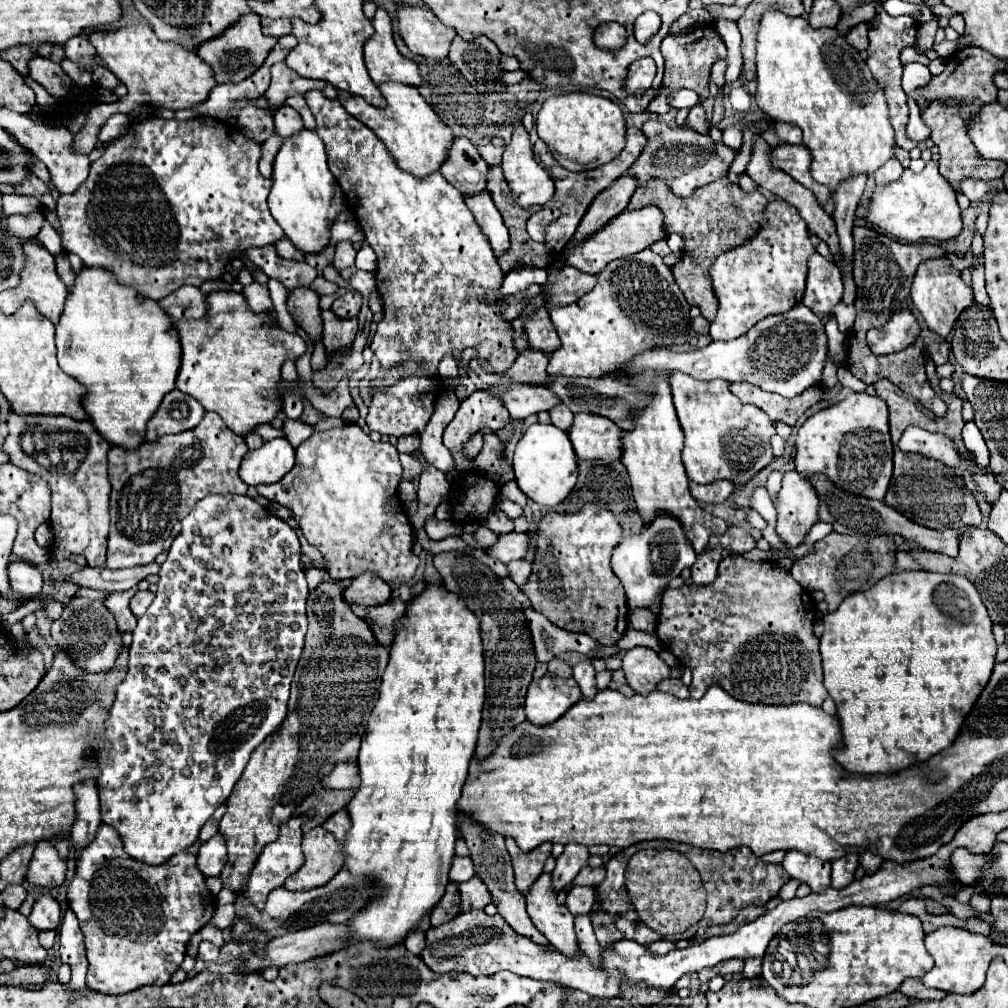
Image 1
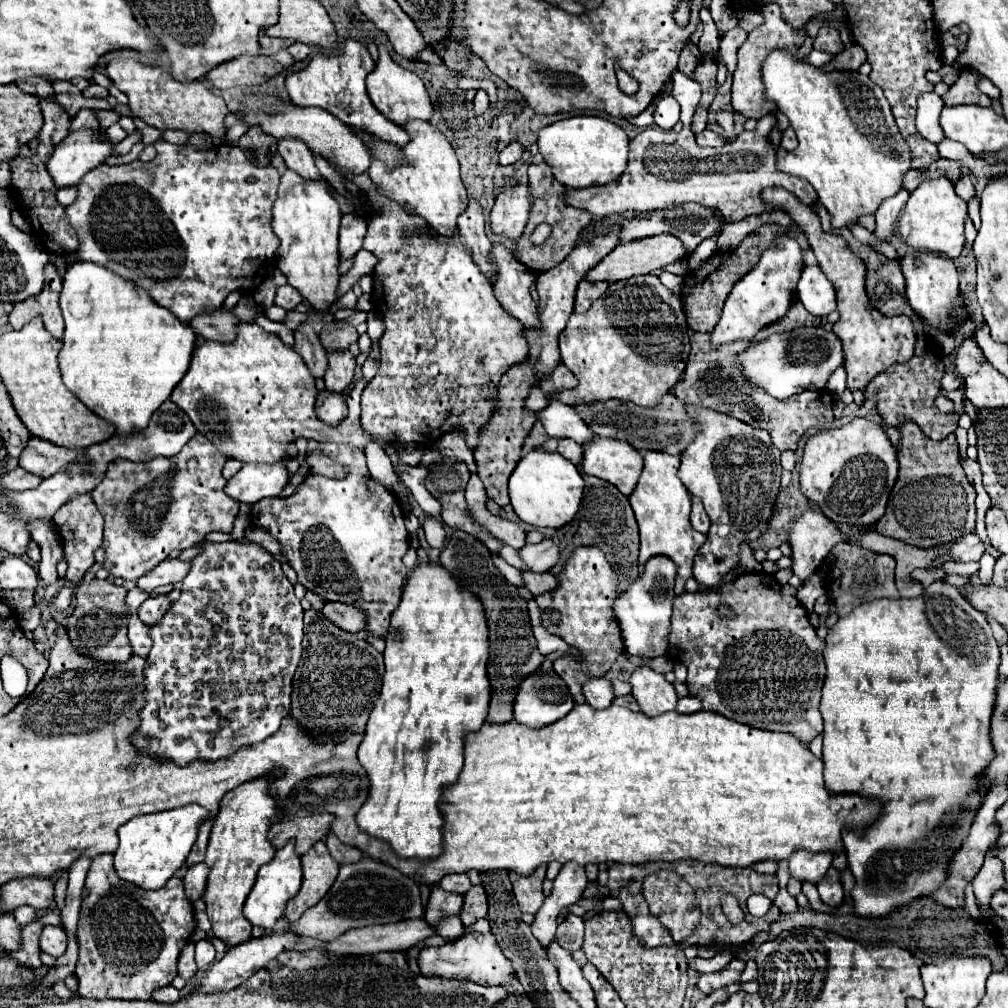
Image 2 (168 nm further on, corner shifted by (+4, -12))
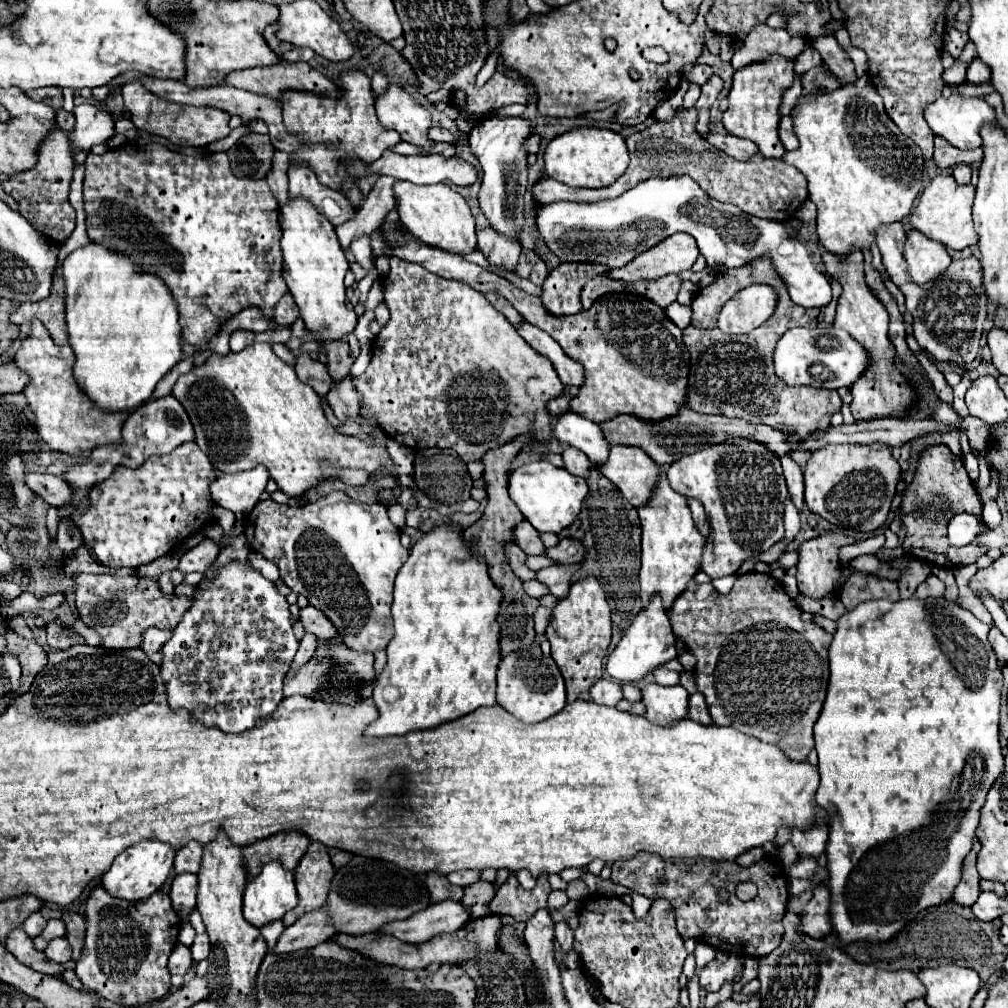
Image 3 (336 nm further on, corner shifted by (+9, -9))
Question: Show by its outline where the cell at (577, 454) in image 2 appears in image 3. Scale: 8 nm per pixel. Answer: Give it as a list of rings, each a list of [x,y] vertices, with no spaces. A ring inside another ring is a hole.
[[[569,447],[569,449],[563,453],[563,461],[565,461],[565,469],[567,469],[571,475],[577,475],[577,477],[583,477],[583,479],[589,477],[591,461],[589,461],[589,459],[585,457],[585,453],[581,453],[579,449]]]

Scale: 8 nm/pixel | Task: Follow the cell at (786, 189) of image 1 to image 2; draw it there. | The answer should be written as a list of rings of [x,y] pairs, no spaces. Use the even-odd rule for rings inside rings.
[[[764,188],[762,190],[762,200],[774,208],[782,208],[796,224],[802,228],[806,234],[814,256],[818,260],[818,266],[826,274],[826,278],[834,284],[836,296],[838,296],[838,312],[840,320],[834,324],[834,334],[842,340],[844,348],[844,368],[848,372],[848,388],[854,394],[854,402],[862,404],[864,402],[864,388],[866,384],[886,368],[898,362],[908,362],[914,356],[914,344],[916,344],[916,332],[914,324],[908,316],[898,314],[894,318],[886,318],[880,312],[874,312],[870,308],[870,300],[864,290],[864,276],[866,276],[866,266],[858,256],[854,256],[848,248],[846,242],[836,236],[828,234],[820,226],[818,214],[812,210],[812,206],[806,206],[804,202],[798,202],[794,194],[790,194],[784,188]]]

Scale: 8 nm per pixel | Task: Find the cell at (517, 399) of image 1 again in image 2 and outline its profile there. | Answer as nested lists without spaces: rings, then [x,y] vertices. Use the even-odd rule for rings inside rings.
[[[558,400],[538,410],[536,418],[542,422],[548,436],[554,436],[554,438],[572,438],[578,444],[582,444],[582,440],[590,440],[590,436],[594,436],[590,428],[582,424],[582,418],[574,412],[574,408]]]

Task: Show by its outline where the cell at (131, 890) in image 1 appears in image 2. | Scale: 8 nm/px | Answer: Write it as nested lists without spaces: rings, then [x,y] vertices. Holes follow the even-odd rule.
[[[98,854],[92,864],[90,864],[90,870],[88,870],[88,876],[86,876],[86,884],[84,884],[84,892],[82,892],[82,910],[80,910],[80,920],[78,920],[78,950],[80,950],[80,956],[78,956],[78,964],[76,964],[76,978],[78,978],[78,994],[84,996],[84,998],[98,998],[98,1000],[104,1000],[104,998],[118,998],[118,1000],[150,1000],[154,990],[162,988],[162,986],[168,986],[172,984],[172,980],[178,976],[176,972],[176,964],[178,964],[178,956],[180,956],[180,950],[188,944],[190,936],[194,934],[196,930],[196,918],[194,918],[194,908],[192,908],[192,902],[186,898],[186,892],[184,892],[184,882],[180,878],[170,878],[162,888],[158,890],[144,890],[144,888],[138,888],[126,880],[120,880],[120,876],[114,872],[114,866],[112,866],[112,854]]]

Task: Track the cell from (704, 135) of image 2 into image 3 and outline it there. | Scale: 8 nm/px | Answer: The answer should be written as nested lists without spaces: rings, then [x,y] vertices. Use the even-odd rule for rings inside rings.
[[[711,133],[707,137],[707,141],[711,141],[711,145],[715,145],[717,149],[725,151],[729,157],[737,159],[737,161],[747,161],[751,159],[753,155],[759,153],[757,145],[749,139],[739,139],[739,137],[733,137],[733,135],[719,135],[719,133]]]

